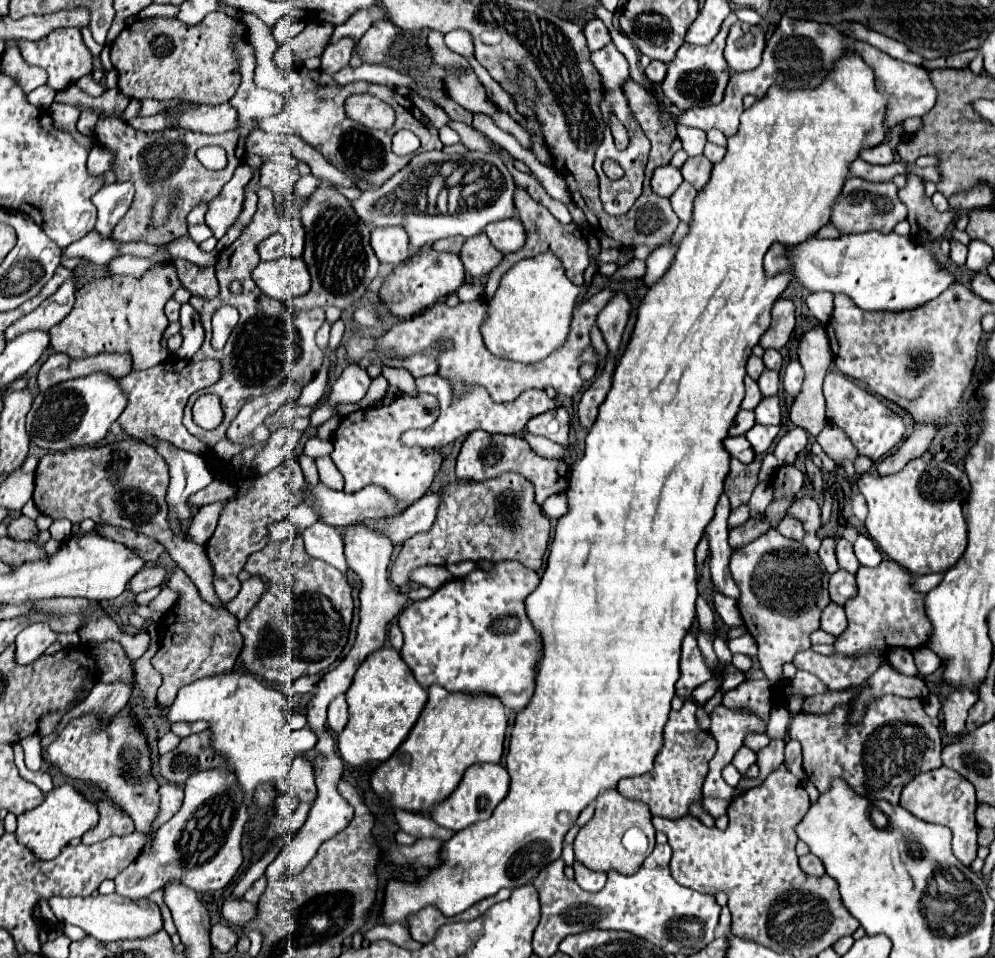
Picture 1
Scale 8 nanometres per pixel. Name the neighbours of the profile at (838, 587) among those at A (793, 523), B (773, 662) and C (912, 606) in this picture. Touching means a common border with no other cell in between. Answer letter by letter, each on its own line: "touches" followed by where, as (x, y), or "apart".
A: apart
B: touches (828, 588)
C: touches (857, 590)

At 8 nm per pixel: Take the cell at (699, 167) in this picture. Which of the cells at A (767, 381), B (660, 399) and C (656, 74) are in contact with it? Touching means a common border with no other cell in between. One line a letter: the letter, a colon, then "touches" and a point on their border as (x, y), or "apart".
A: apart
B: touches (707, 180)
C: apart

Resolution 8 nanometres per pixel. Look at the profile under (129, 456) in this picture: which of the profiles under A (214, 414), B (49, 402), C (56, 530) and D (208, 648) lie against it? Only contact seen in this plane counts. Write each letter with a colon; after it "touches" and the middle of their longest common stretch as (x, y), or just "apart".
A: apart
B: touches (72, 447)
C: touches (67, 519)
D: touches (197, 589)

